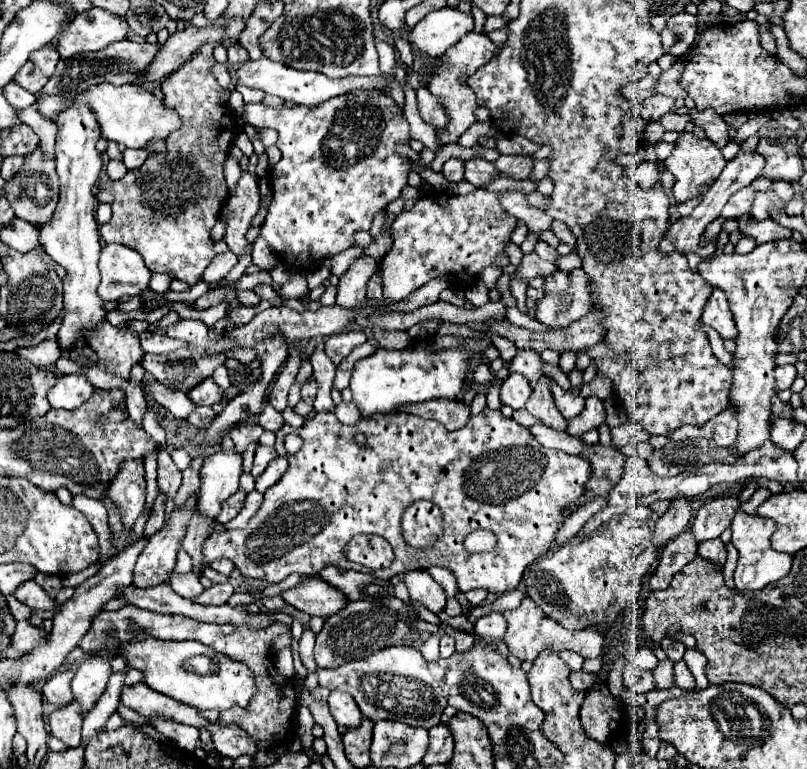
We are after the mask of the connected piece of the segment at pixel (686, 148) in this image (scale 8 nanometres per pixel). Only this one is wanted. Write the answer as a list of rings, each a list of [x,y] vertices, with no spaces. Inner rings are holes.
[[[680,132],[678,140],[674,142],[672,156],[668,156],[666,160],[662,160],[662,164],[676,178],[674,198],[678,202],[684,202],[684,200],[690,200],[694,196],[700,196],[698,188],[702,184],[712,184],[720,176],[722,168],[726,166],[726,160],[724,160],[722,152],[720,152],[720,148],[712,140],[708,140],[708,138],[696,138],[694,132]]]

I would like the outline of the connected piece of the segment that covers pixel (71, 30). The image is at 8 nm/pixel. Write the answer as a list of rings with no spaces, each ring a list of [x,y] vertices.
[[[92,8],[78,14],[58,36],[58,52],[62,58],[72,58],[82,52],[96,52],[116,40],[128,38],[126,16],[112,14],[104,8]]]

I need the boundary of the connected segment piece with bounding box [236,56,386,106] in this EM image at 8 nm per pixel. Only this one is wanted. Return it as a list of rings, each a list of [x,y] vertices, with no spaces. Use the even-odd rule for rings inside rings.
[[[262,56],[260,60],[246,60],[244,64],[240,64],[236,68],[236,78],[240,84],[248,86],[248,88],[258,88],[266,94],[274,94],[278,98],[282,98],[284,102],[294,102],[294,104],[304,104],[304,106],[318,106],[334,96],[352,92],[352,90],[370,90],[370,88],[378,88],[378,90],[386,90],[386,82],[378,76],[348,76],[348,78],[328,78],[320,72],[304,72],[304,70],[294,70],[288,68],[284,64],[276,64],[274,60],[268,60],[266,56]]]

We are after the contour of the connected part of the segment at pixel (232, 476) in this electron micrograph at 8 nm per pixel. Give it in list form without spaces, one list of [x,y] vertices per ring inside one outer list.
[[[236,450],[216,452],[202,464],[202,488],[196,512],[216,520],[222,508],[222,500],[230,498],[238,490],[238,478],[242,474],[242,456]]]

